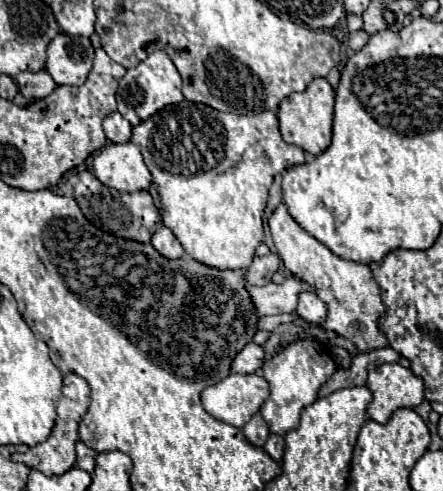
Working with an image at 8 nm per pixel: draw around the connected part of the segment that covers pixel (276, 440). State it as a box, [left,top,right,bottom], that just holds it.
[264,435,286,461]

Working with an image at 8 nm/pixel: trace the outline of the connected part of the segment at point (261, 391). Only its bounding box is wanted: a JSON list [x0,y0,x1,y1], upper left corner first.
[202,373,270,427]

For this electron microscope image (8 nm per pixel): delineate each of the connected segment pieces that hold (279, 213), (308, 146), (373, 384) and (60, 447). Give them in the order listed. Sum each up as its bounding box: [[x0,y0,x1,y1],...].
[[268,203,388,353],[278,77,334,155],[368,363,424,423],[12,373,90,475]]

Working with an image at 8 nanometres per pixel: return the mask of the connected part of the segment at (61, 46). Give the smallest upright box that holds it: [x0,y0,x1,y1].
[46,33,94,85]

